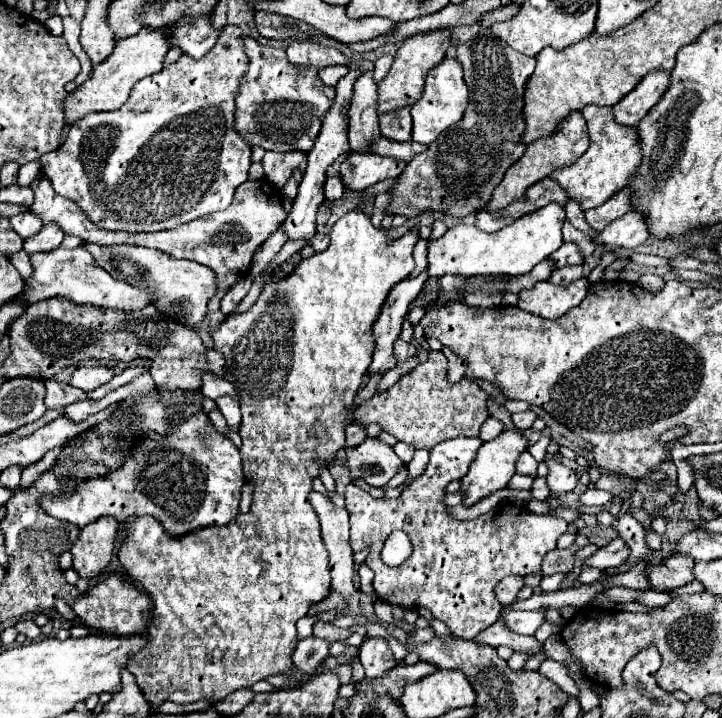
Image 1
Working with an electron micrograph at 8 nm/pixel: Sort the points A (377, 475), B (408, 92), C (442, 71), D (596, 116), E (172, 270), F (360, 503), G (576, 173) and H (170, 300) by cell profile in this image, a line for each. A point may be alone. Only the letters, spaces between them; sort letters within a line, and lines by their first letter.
A
B
C
D G
E H
F

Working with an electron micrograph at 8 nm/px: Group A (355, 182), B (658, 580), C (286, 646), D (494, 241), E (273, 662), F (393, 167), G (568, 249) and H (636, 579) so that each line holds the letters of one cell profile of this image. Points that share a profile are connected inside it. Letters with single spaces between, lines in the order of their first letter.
A F
B
C E
D
G
H

